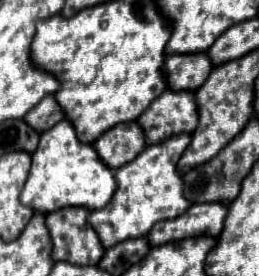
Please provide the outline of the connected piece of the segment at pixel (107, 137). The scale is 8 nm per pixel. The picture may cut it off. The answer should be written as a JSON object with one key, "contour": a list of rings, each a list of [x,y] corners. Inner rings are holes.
{"contour":[[[127,122],[107,130],[95,144],[99,156],[113,170],[135,160],[147,146],[145,132],[137,122]]]}

